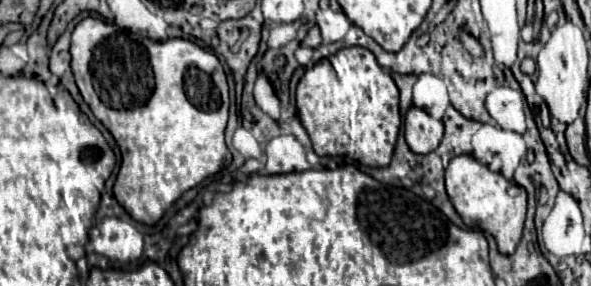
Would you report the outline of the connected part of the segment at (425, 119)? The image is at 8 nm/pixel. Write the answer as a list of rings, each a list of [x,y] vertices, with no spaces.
[[[411,106],[405,114],[405,140],[415,154],[429,154],[437,148],[443,136],[441,120],[431,118],[425,110]]]

